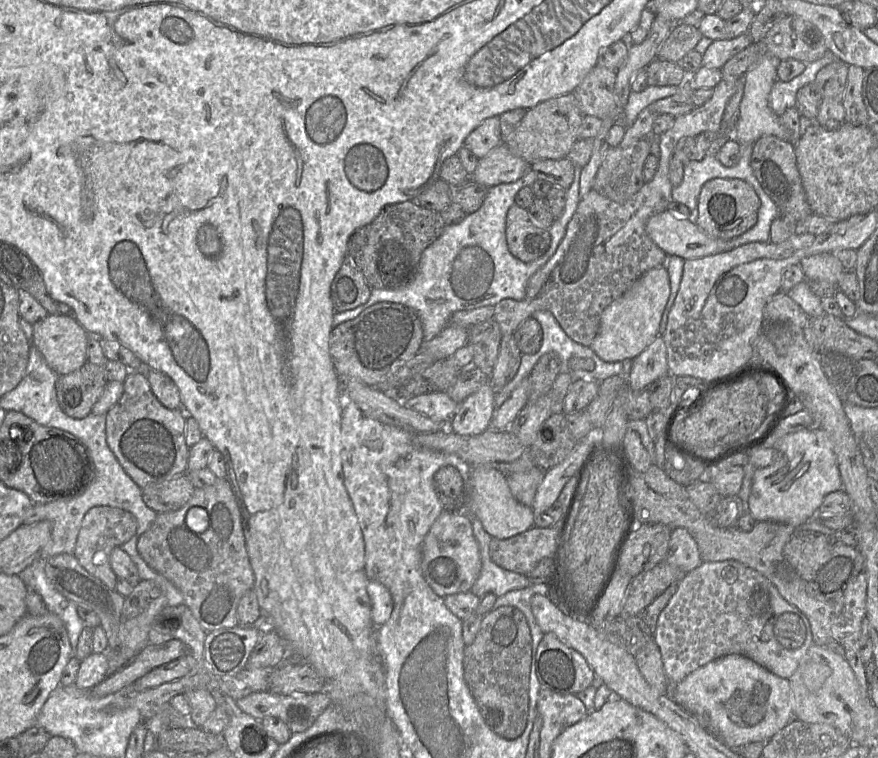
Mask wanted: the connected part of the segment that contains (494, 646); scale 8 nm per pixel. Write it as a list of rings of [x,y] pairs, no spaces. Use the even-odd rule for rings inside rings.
[[[512,606],[488,612],[472,644],[465,646],[464,678],[489,727],[505,739],[519,737],[529,713],[532,638],[524,614]]]

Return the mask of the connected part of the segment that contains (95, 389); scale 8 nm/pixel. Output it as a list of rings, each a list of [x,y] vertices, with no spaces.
[[[89,361],[69,374],[59,375],[56,396],[62,411],[75,419],[87,417],[107,382],[104,366]]]

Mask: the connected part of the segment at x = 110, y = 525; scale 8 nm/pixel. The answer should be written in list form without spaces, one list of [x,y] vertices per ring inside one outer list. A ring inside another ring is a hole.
[[[109,506],[93,507],[85,514],[82,520],[73,556],[77,559],[80,566],[90,575],[97,578],[110,590],[115,590],[117,577],[110,567],[109,555],[115,547],[120,547],[130,540],[136,533],[136,530],[137,522],[131,513],[120,508]],[[94,555],[103,558],[101,564],[96,565],[92,562]]]

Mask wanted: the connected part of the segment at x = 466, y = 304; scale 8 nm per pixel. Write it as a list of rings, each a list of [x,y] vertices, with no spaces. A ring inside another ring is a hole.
[[[574,166],[573,181],[565,191],[563,212],[548,229],[550,245],[540,257],[522,262],[510,253],[505,236],[507,211],[513,205],[516,193],[538,179],[530,168],[515,182],[488,187],[478,210],[466,214],[457,224],[445,226],[441,235],[423,251],[417,272],[408,284],[398,289],[371,288],[366,303],[351,310],[334,313],[333,327],[356,318],[366,308],[378,302],[394,302],[408,306],[418,314],[422,322],[423,341],[429,341],[449,324],[451,315],[456,311],[495,306],[506,298],[524,299],[528,279],[555,253],[577,207],[580,171],[581,167]]]

